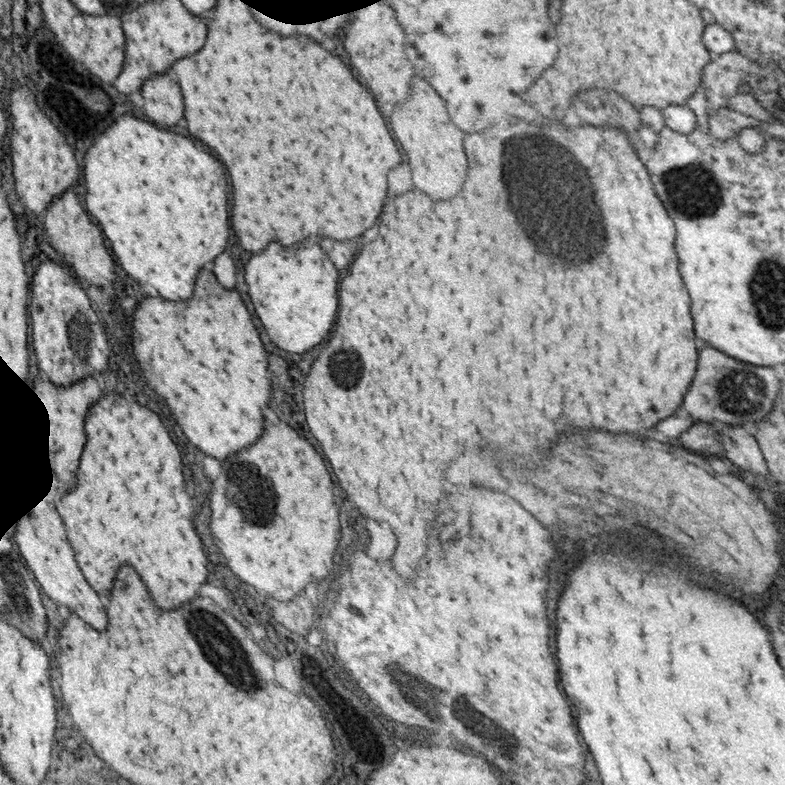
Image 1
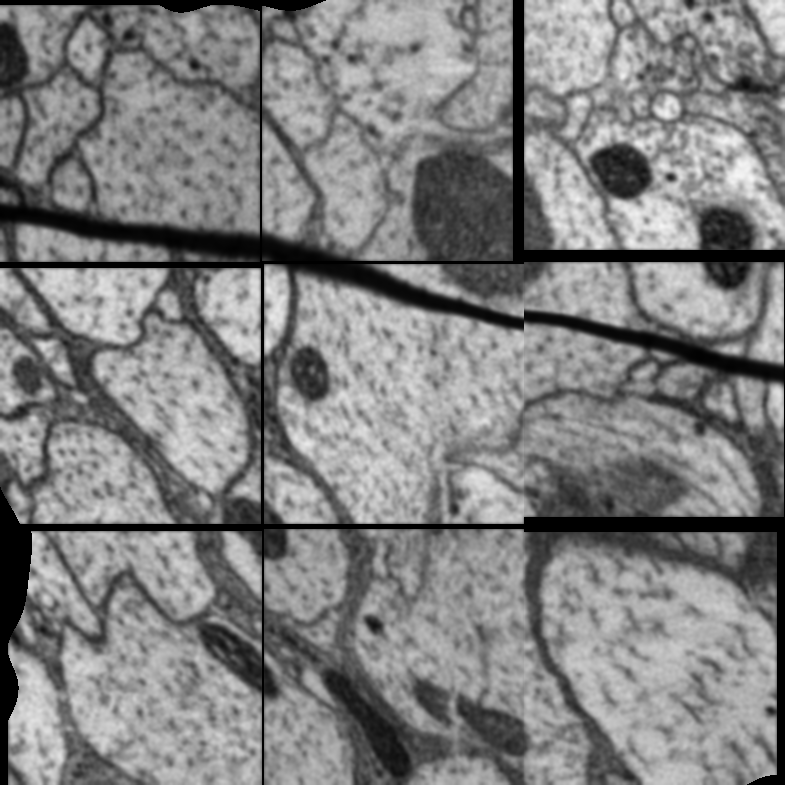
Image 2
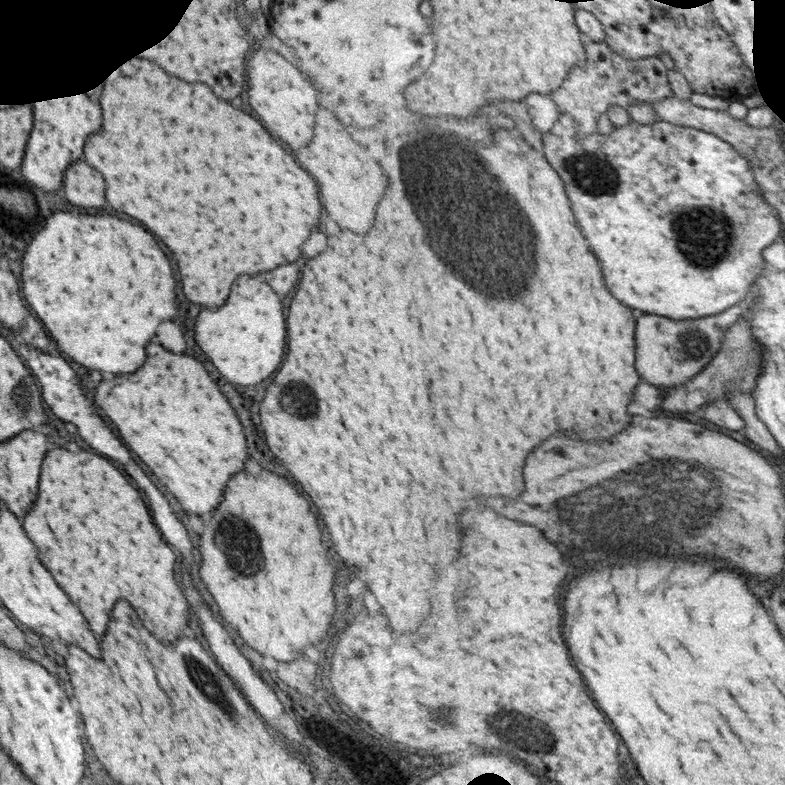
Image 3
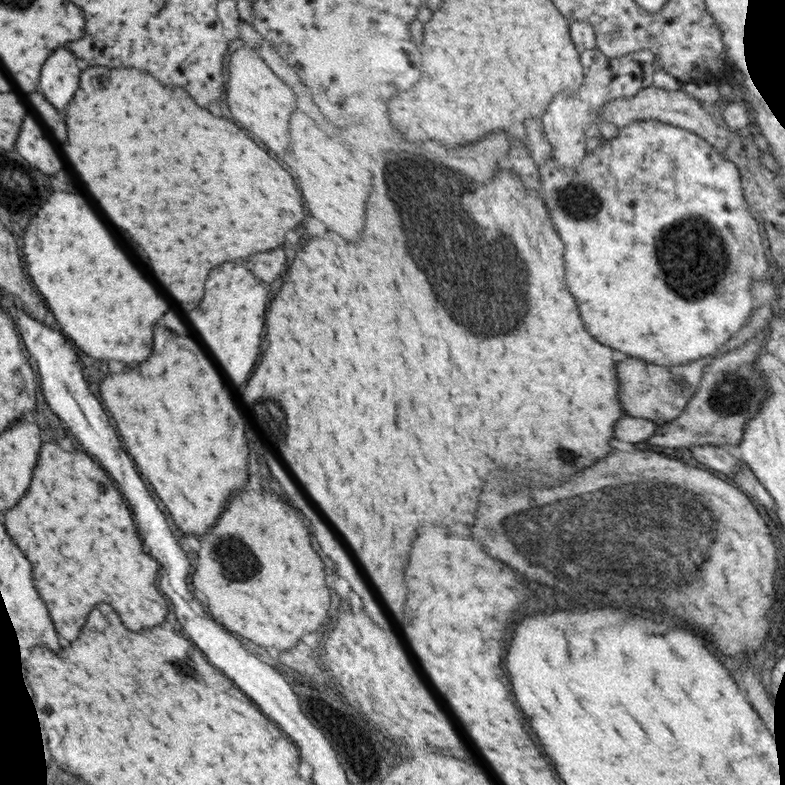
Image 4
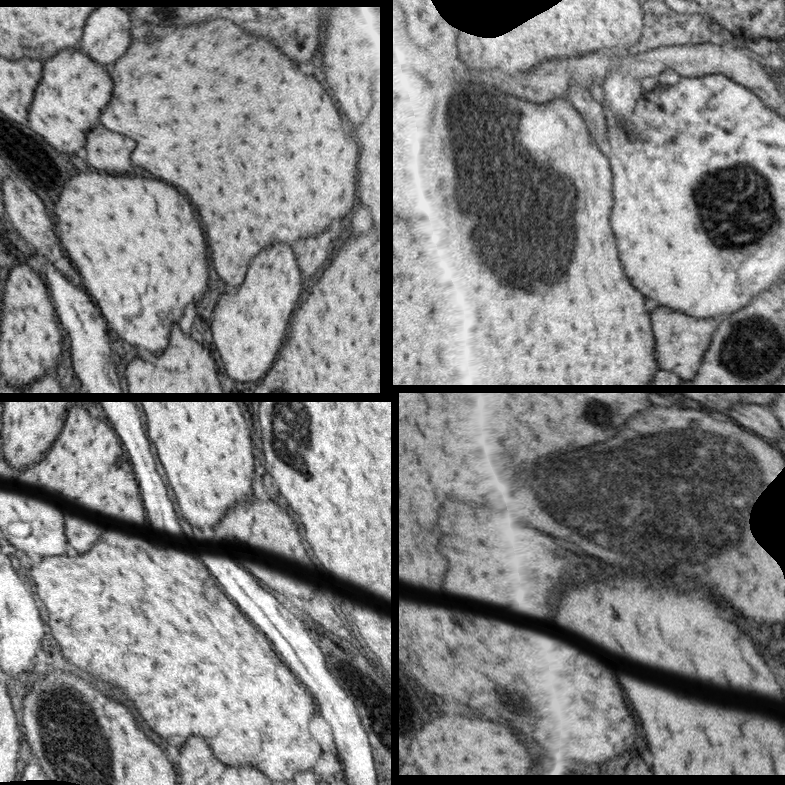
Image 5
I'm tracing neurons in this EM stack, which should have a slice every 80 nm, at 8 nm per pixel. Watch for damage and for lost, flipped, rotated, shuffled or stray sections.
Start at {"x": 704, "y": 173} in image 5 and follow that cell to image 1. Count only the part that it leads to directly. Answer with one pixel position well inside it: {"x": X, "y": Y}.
{"x": 749, "y": 301}

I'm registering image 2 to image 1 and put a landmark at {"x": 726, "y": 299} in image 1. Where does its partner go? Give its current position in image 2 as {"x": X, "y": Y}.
{"x": 675, "y": 269}

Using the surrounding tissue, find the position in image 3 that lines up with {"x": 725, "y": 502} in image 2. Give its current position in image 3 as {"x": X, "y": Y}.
{"x": 731, "y": 498}

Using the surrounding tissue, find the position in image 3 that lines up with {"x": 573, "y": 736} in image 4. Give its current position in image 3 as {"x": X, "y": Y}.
{"x": 632, "y": 692}

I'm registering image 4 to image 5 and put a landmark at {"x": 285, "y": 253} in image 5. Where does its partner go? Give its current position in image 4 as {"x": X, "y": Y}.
{"x": 249, "y": 264}

